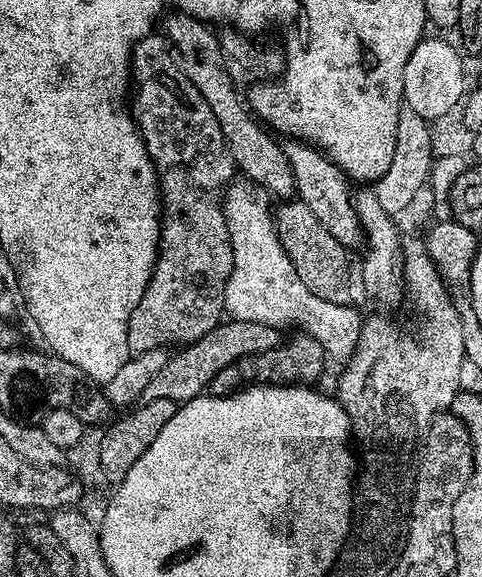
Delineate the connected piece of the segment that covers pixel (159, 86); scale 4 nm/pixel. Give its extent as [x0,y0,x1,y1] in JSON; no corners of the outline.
[128,34,236,354]

